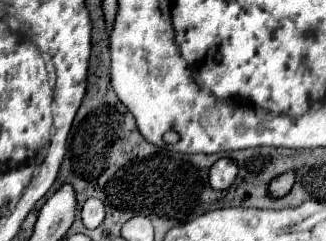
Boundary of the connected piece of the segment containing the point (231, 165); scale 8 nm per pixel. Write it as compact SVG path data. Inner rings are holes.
M219 159L209 171L209 185L215 191L225 191L237 177L237 163L233 159Z

